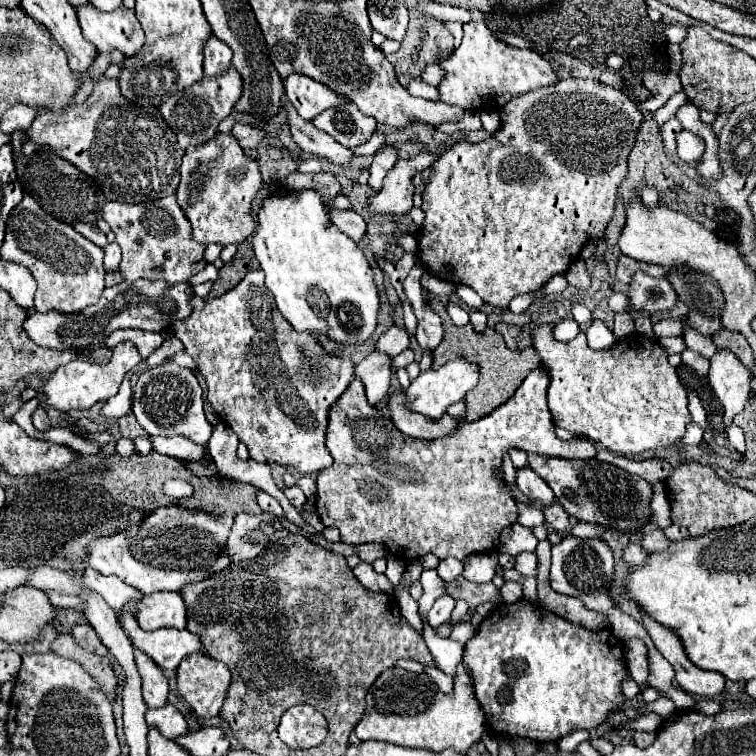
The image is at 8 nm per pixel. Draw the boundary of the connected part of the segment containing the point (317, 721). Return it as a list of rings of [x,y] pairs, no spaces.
[[[308,705],[290,707],[278,725],[280,739],[292,749],[310,749],[322,743],[328,733],[326,719]]]

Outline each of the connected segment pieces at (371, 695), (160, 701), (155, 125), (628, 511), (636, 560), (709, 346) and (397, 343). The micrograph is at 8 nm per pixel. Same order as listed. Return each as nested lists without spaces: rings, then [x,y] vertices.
[[[462,662],[457,666],[452,695],[438,691],[430,683],[430,677],[426,677],[424,673],[414,677],[404,669],[394,667],[386,669],[370,687],[370,691],[366,693],[366,705],[368,711],[362,713],[362,719],[354,729],[360,741],[376,739],[400,747],[428,749],[434,753],[452,747],[456,753],[466,753],[474,743],[480,741],[482,733],[486,731],[484,711],[480,709],[480,703],[474,697],[472,677]]]
[[[134,649],[136,655],[136,665],[142,677],[142,695],[144,695],[144,703],[150,709],[158,709],[166,705],[168,699],[168,681],[162,675],[162,669],[148,657],[144,655],[140,649]]]
[[[102,77],[94,83],[94,91],[88,97],[84,105],[72,105],[64,113],[40,113],[32,121],[32,125],[26,129],[26,141],[22,147],[22,153],[28,157],[38,147],[46,147],[50,153],[56,153],[58,157],[64,157],[68,163],[76,165],[84,175],[92,177],[108,201],[118,203],[146,203],[154,199],[162,199],[166,195],[176,193],[176,187],[180,183],[180,161],[184,151],[180,149],[174,131],[166,125],[166,121],[160,117],[156,107],[138,107],[126,101],[120,93],[116,79]]]
[[[528,453],[528,465],[534,469],[554,491],[556,501],[564,507],[564,511],[578,521],[606,525],[610,529],[618,529],[622,533],[634,533],[650,525],[650,497],[652,485],[638,475],[630,475],[614,465],[600,463],[596,459],[588,461],[568,461],[558,457],[544,457]]]
[[[630,543],[628,547],[624,550],[622,559],[627,562],[630,566],[640,566],[642,561],[646,561],[649,553],[642,551],[640,545]]]
[[[686,327],[686,331],[684,331],[684,341],[686,341],[688,349],[700,353],[700,355],[706,357],[706,359],[710,359],[710,357],[716,353],[716,345],[712,343],[712,339],[700,335],[698,331],[694,331],[694,329],[690,329],[690,327]]]
[[[390,327],[378,341],[376,341],[376,351],[382,351],[382,353],[390,353],[390,357],[396,357],[400,355],[404,349],[410,347],[410,337],[404,329],[400,327]]]

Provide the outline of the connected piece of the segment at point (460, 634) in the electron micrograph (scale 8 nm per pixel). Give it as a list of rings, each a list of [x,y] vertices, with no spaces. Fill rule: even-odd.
[[[466,623],[466,625],[456,625],[456,627],[452,629],[450,639],[458,641],[460,645],[466,645],[466,641],[470,641],[474,633],[476,633],[476,627],[474,627],[474,625],[470,625],[470,623]]]

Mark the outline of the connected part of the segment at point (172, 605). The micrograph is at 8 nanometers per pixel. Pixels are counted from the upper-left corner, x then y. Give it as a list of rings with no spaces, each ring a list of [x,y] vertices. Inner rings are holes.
[[[152,593],[142,597],[136,619],[144,631],[156,631],[160,627],[186,627],[186,607],[180,593]]]

